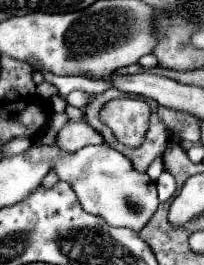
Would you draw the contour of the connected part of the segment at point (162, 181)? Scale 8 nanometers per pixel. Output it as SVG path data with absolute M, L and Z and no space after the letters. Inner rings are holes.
M164 171L160 175L160 179L156 181L156 187L158 187L160 201L168 201L176 193L176 181L174 181L174 177L168 171Z

